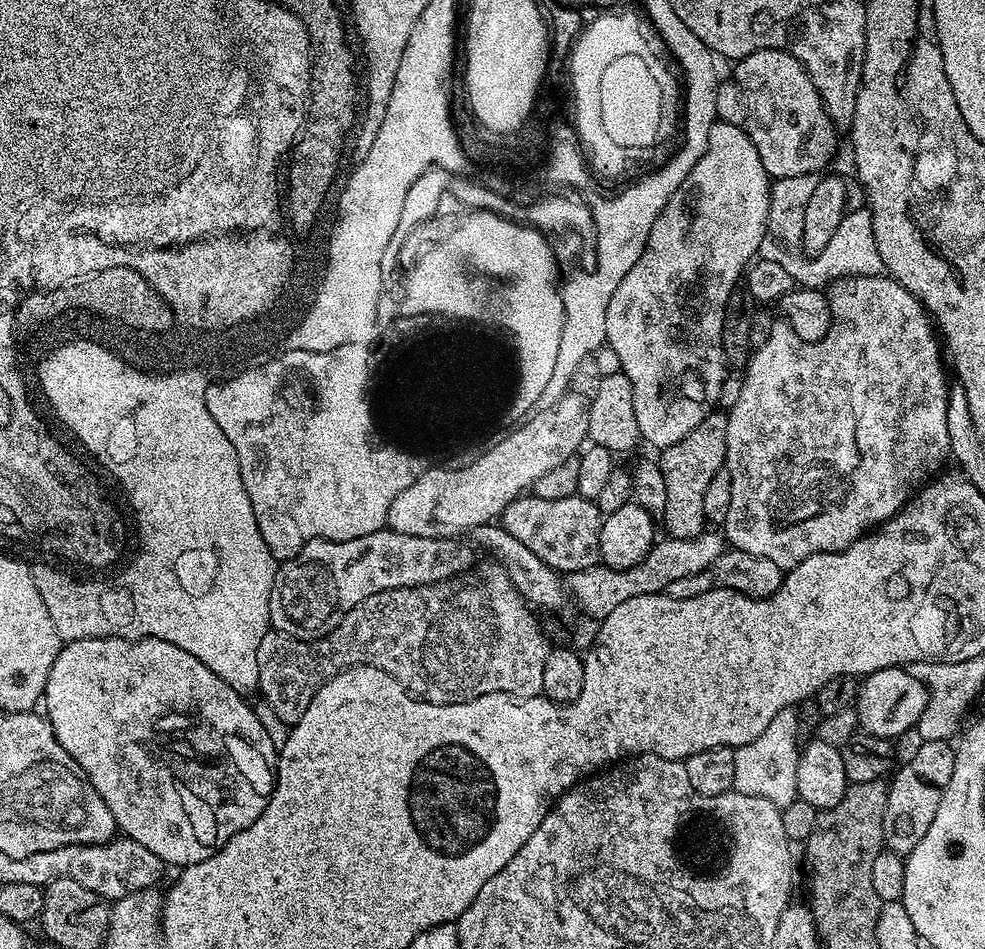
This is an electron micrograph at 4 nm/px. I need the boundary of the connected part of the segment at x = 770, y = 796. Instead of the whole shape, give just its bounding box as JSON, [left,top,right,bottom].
[734,708,802,808]

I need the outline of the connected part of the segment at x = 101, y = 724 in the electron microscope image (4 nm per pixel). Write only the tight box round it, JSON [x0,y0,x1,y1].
[42,636,278,866]

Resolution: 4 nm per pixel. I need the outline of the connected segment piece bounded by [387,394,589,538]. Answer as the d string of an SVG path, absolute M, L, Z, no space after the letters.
M566 395L554 406L540 408L523 424L513 427L504 439L481 451L473 464L426 470L390 502L387 527L418 538L446 538L493 523L506 506L525 495L542 474L554 470L554 466L562 466L566 458L581 451L588 440L588 401L587 395Z

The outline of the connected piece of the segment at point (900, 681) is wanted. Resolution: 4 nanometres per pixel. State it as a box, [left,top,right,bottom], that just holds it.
[855,667,928,741]

